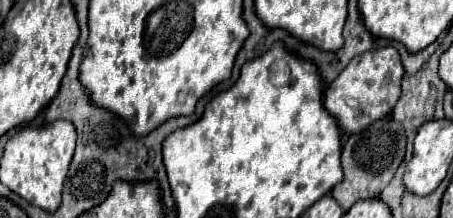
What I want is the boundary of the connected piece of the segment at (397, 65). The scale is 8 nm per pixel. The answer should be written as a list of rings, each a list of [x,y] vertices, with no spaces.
[[[378,47],[364,55],[358,55],[344,67],[344,71],[332,81],[324,93],[324,107],[330,111],[342,129],[342,133],[356,133],[372,125],[376,119],[388,115],[400,97],[400,81],[404,67],[394,47]]]

